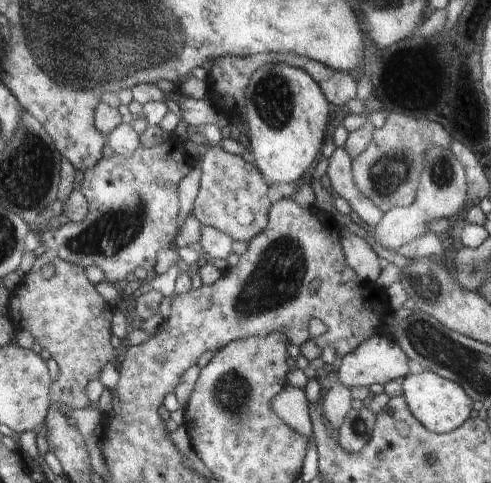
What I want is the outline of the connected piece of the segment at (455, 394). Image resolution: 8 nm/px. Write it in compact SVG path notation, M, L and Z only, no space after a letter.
M412 370L403 378L403 396L411 412L430 432L445 434L453 432L467 423L472 412L472 400L462 385L450 382L429 371Z

